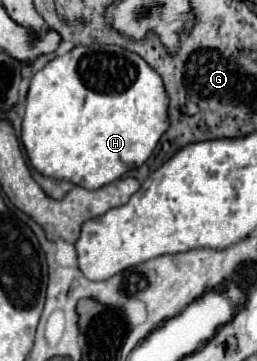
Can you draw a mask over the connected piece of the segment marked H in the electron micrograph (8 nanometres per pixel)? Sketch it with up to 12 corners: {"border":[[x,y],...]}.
{"border":[[79,45],[31,79],[30,167],[101,189],[169,129],[143,57]]}

